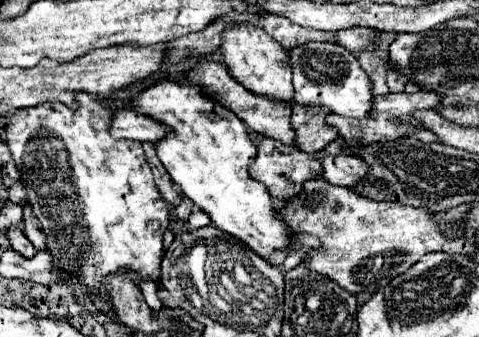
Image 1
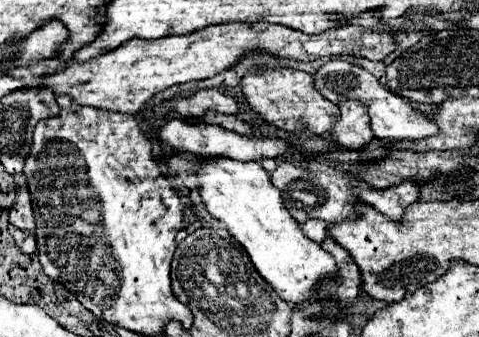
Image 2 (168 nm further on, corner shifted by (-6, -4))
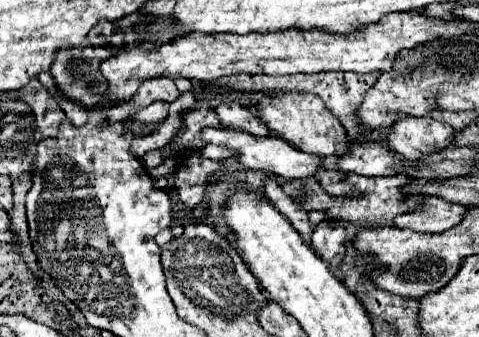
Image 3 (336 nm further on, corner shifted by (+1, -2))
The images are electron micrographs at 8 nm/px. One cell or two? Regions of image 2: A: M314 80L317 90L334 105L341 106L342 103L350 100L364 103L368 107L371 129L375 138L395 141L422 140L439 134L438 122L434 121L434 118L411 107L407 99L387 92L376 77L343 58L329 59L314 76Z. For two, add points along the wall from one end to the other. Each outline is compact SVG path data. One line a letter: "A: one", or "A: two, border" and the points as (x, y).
A: one

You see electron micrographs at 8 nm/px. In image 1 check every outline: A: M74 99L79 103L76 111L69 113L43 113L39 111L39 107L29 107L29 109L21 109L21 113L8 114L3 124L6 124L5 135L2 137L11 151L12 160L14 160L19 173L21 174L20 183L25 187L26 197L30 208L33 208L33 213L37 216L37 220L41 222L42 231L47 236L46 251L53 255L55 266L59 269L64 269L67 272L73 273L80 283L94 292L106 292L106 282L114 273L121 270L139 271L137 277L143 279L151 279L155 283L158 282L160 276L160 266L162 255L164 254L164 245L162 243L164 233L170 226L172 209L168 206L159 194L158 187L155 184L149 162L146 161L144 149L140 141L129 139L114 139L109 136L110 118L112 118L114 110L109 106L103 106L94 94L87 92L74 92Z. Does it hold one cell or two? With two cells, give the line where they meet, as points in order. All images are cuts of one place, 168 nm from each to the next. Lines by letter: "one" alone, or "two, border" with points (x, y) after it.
A: one

